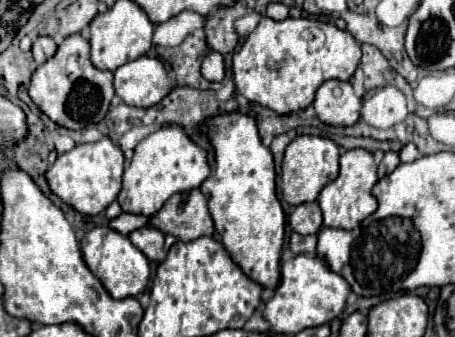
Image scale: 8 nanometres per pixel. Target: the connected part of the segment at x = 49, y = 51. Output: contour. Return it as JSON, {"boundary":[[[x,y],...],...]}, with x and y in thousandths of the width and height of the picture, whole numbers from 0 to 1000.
{"boundary":[[[103,104],[81,110],[81,122],[73,128],[73,145],[68,145],[73,175],[77,175],[81,193],[95,193],[103,175],[112,175],[112,169],[121,163],[121,151],[125,151],[125,134],[121,134],[121,122],[116,122],[112,110],[103,110]]]}

